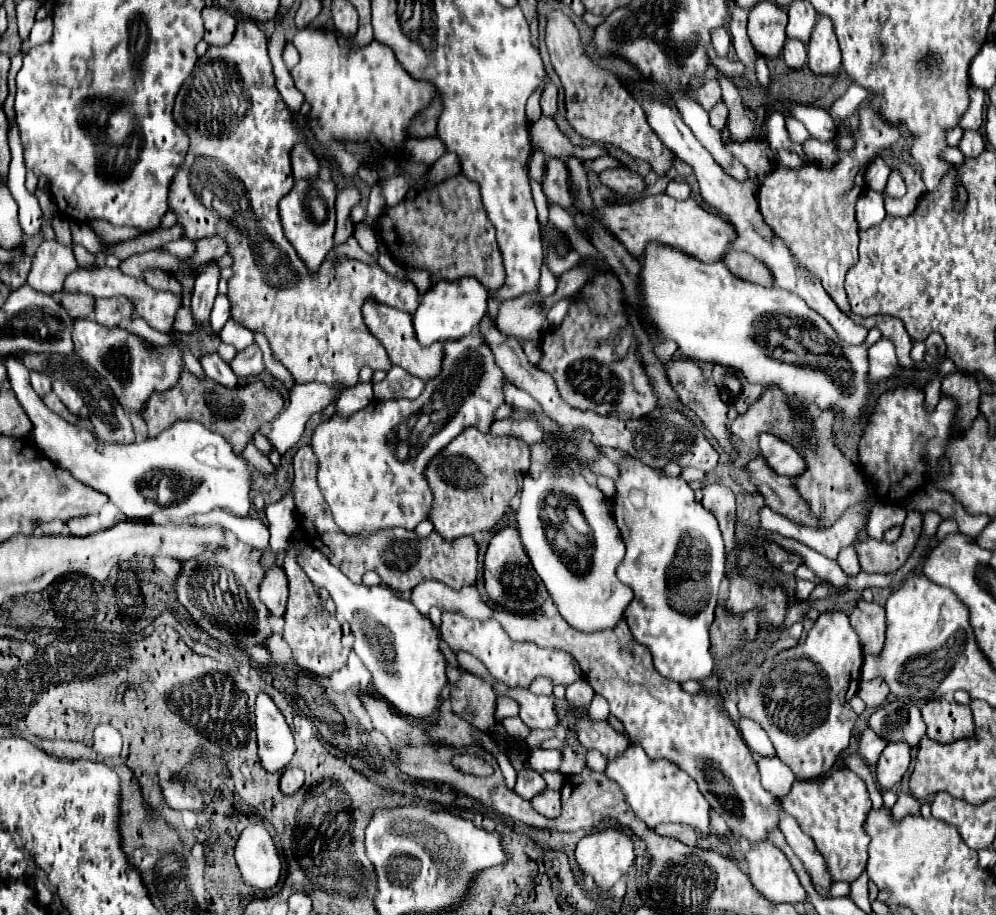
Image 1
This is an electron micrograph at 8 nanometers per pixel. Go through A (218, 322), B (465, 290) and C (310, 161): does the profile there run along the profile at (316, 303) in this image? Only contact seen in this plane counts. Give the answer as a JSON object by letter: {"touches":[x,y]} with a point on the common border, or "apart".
{"A":{"touches":[229,306]},"B":{"touches":[418,304]},"C":{"touches":[291,159]}}

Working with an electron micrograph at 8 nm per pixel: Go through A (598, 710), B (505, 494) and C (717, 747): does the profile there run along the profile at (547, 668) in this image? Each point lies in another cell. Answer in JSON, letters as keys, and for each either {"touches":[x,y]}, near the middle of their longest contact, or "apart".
{"A":"apart","B":"apart","C":{"touches":[518,640]}}

